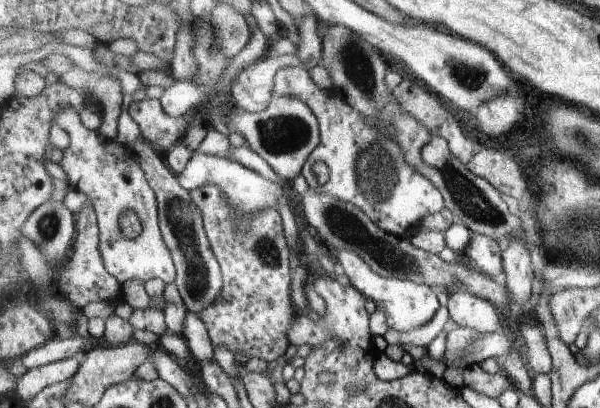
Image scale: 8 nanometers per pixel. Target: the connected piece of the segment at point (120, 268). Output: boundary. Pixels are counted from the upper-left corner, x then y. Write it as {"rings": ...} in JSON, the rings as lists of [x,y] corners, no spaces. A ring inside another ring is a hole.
{"rings":[[[67,107],[58,109],[58,112],[53,124],[66,128],[71,136],[70,146],[63,151],[64,158],[60,165],[72,186],[87,194],[93,202],[101,228],[103,263],[108,272],[121,284],[132,279],[148,282],[151,278],[161,278],[166,284],[174,283],[177,268],[159,223],[157,194],[148,183],[136,152],[126,144],[103,141],[98,130],[90,130],[82,124],[79,111]],[[127,211],[134,211],[143,226],[142,232],[134,238],[127,238],[121,229],[121,216]]]}

